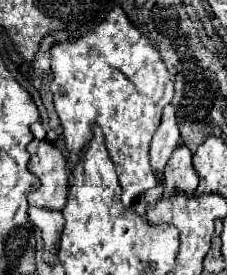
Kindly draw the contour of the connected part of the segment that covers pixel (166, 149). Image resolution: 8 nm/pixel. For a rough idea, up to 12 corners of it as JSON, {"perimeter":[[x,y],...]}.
{"perimeter":[[168,104],[150,144],[154,170],[164,170],[180,144],[176,108]]}

